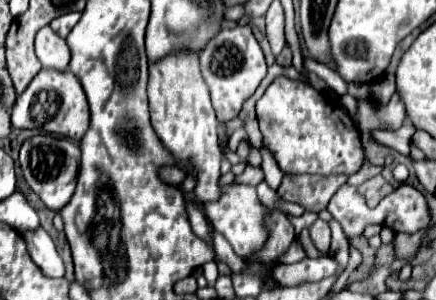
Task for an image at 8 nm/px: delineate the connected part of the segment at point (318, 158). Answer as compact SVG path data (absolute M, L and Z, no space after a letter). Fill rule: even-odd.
M279 76L255 104L263 146L269 148L283 172L291 174L345 174L353 176L361 170L365 154L361 148L359 128L353 118L335 108L311 84ZM333 110L339 116L333 116Z

